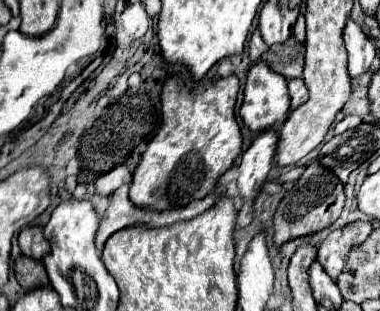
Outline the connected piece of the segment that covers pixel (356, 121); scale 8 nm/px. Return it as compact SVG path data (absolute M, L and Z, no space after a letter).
M349 115L346 116L345 119L339 121L337 125L334 127L334 132L336 135L342 134L343 132L347 131L347 129L354 129L361 124L363 119L357 115Z

